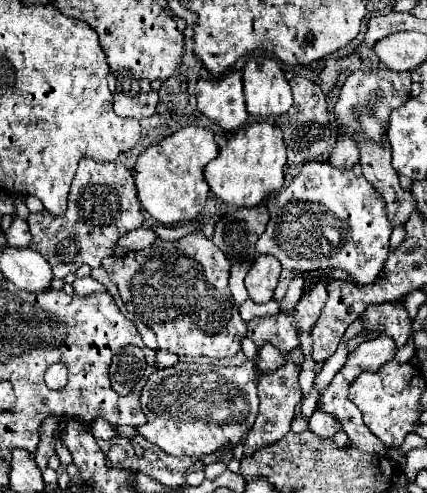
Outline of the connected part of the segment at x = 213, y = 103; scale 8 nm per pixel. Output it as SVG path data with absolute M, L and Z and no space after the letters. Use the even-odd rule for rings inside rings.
M238 71L216 79L200 79L196 83L196 99L198 111L220 125L222 131L236 131L248 119Z

